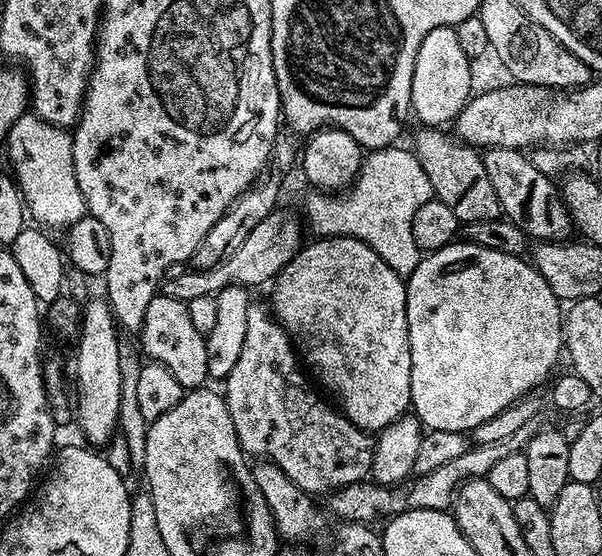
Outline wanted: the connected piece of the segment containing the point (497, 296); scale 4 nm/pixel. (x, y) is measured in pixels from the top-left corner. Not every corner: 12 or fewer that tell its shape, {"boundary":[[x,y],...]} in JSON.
{"boundary":[[467,241],[406,279],[412,405],[471,429],[557,370],[558,301]]}

